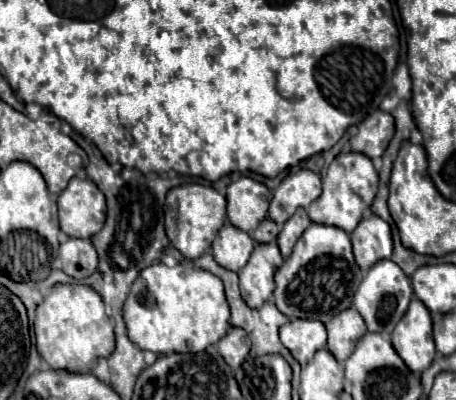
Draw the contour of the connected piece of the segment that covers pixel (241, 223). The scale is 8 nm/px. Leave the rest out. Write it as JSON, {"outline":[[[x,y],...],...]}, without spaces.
{"outline":[[[240,177],[228,185],[228,219],[234,227],[250,233],[268,215],[272,191],[254,181],[252,177]]]}

